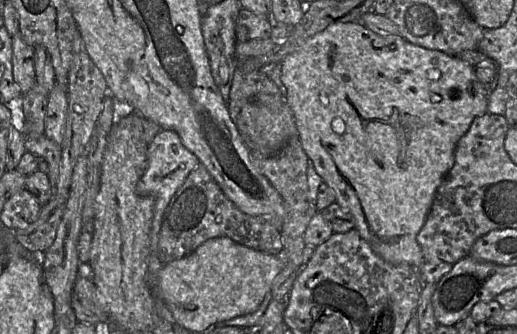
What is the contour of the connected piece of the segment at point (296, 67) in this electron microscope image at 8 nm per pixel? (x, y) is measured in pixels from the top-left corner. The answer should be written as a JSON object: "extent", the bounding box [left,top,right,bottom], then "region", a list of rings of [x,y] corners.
{"extent":[280,22,490,273],"region":[[[337,22],[329,25],[289,54],[280,66],[281,80],[286,90],[285,101],[294,115],[303,150],[323,182],[333,190],[336,203],[354,217],[355,229],[382,259],[398,268],[411,268],[414,273],[415,269],[420,271],[425,260],[417,242],[417,234],[426,221],[438,187],[454,165],[454,153],[458,141],[468,131],[472,121],[487,112],[490,94],[488,86],[479,81],[475,67],[457,56],[420,47],[400,35],[381,36],[360,22]]]}

